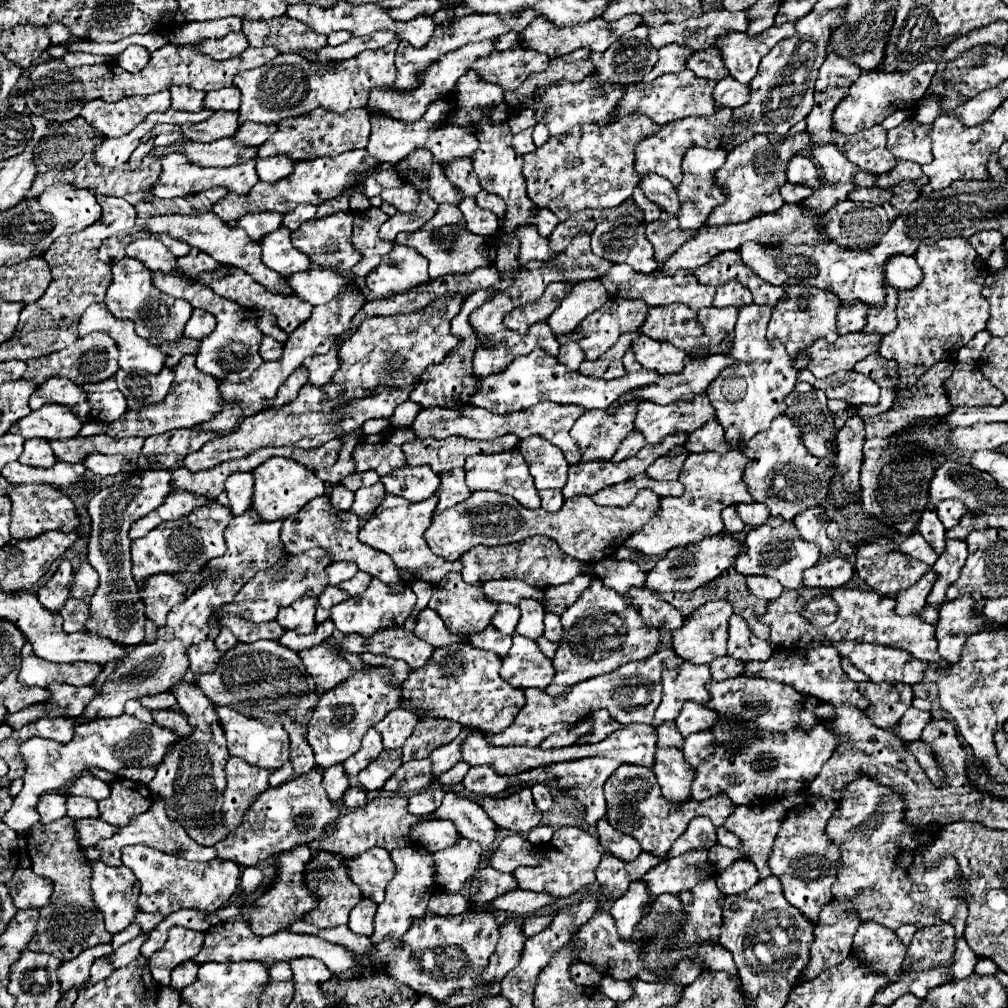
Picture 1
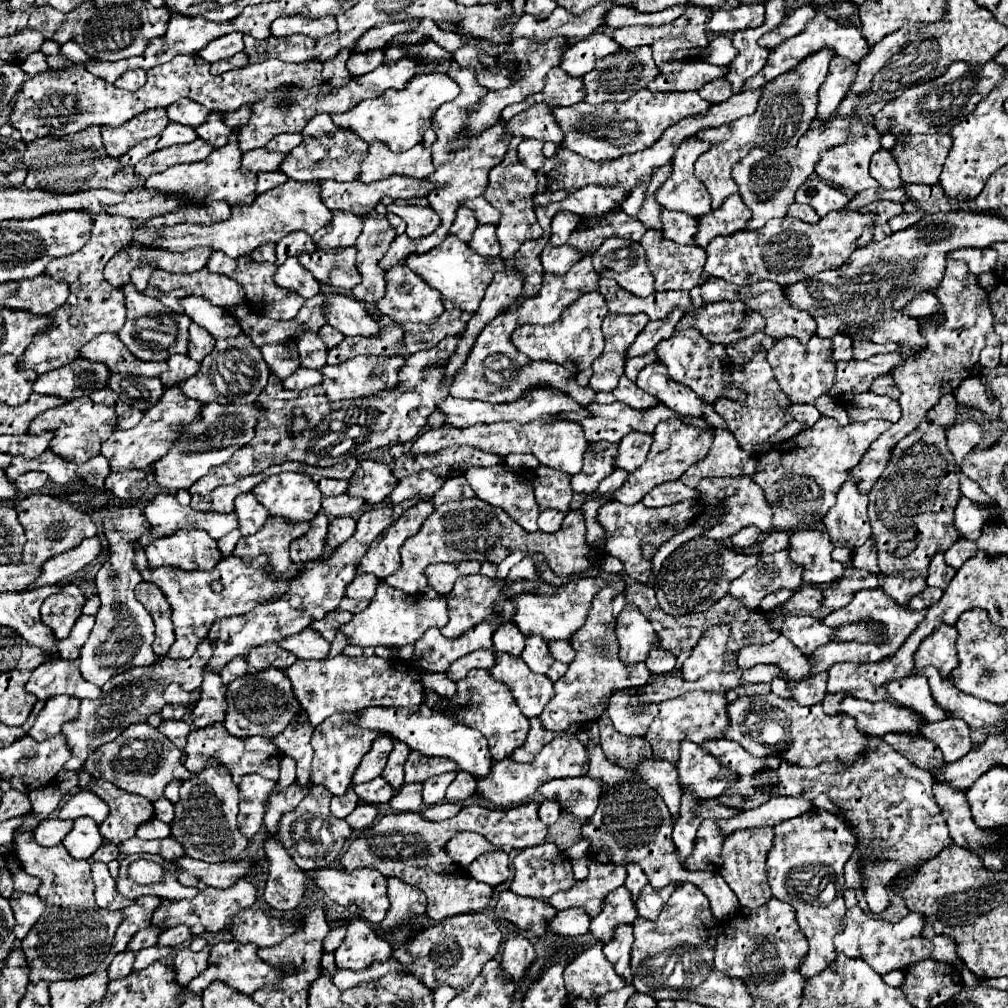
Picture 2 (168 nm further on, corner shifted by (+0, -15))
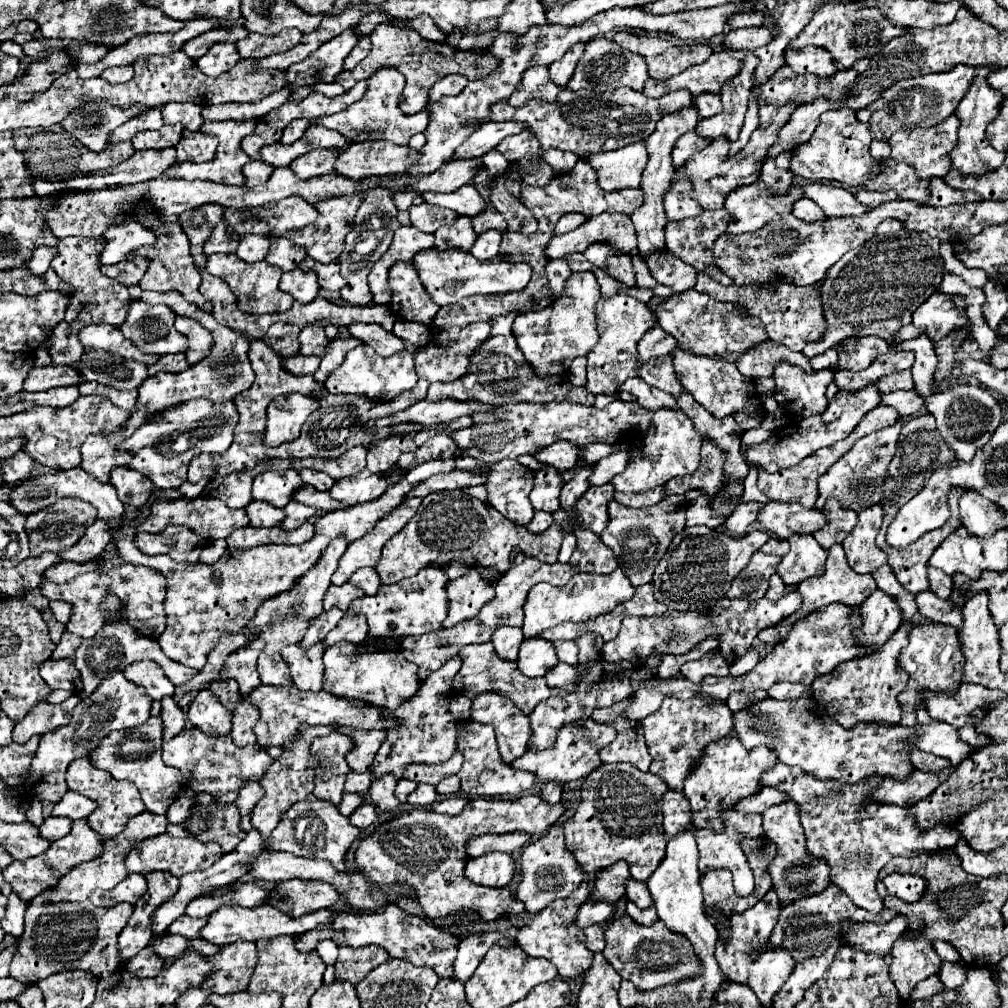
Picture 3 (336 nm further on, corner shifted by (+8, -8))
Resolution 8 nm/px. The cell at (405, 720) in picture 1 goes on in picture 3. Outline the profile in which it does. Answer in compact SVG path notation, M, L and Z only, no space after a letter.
M383 776L381 780L373 780L373 784L369 788L369 796L377 808L387 810L387 812L393 812L399 808L399 800L393 794L395 784L397 784L397 780L393 780L393 776Z

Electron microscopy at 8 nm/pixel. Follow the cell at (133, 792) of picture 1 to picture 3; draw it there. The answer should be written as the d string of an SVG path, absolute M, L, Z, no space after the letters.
M91 754L89 756L83 756L79 760L75 760L71 766L69 766L69 772L67 772L67 786L69 790L73 792L79 792L87 798L91 798L93 802L97 802L97 808L95 812L91 812L87 816L87 822L89 826L101 834L103 838L113 838L117 836L119 832L125 830L127 822L137 816L137 814L143 814L145 812L145 806L143 806L143 800L137 792L137 786L133 782L117 782L109 772L105 770L99 770L91 764Z

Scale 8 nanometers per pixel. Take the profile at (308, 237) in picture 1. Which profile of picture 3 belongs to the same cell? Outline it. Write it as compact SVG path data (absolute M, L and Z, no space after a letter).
M309 256L299 264L303 272L315 272L319 276L319 286L325 290L341 290L345 286L345 278L339 274L339 262L329 262L321 264L311 260Z

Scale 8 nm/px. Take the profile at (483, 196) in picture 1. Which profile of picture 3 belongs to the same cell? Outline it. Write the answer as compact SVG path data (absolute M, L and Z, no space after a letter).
M465 186L459 188L457 192L451 194L439 194L439 192L423 192L423 202L427 204L437 204L441 208L449 208L455 210L461 216L477 216L477 212L481 212L481 208L485 208L485 202L481 200L479 192L473 186Z

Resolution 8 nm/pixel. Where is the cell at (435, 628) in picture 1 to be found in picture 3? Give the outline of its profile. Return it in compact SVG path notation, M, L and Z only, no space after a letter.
M525 558L521 564L515 564L513 570L505 572L505 576L501 576L495 584L495 598L481 608L481 612L473 618L473 620L465 620L453 628L439 628L437 632L429 632L429 634L421 634L421 636L411 636L411 638L403 638L401 644L401 654L405 656L407 662L417 664L419 668L419 676L421 680L425 680L429 674L433 674L435 670L439 670L447 660L451 660L453 656L457 656L457 652L467 646L467 644L485 644L491 640L491 634L499 628L499 626L523 626L523 604L525 598L531 590L531 586L539 584L539 582L547 582L551 586L563 586L569 582L571 576L575 576L577 572L573 572L573 568L569 568L569 564L541 564L539 560L529 560Z

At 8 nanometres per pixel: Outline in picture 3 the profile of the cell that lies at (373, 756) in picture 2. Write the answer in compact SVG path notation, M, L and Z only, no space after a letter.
M339 728L345 736L353 740L353 748L347 754L347 764L353 772L365 772L369 768L369 760L377 754L381 740L385 740L385 730L353 730L353 728Z

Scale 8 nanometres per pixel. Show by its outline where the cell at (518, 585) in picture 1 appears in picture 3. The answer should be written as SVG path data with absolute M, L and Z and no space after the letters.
M617 568L609 576L593 576L593 574L577 574L573 576L565 586L553 588L551 584L537 584L531 588L527 602L525 602L525 624L523 634L525 638L535 638L543 630L553 628L565 620L571 622L587 622L601 614L611 612L619 604L631 600L635 596L637 588L623 576L623 572Z

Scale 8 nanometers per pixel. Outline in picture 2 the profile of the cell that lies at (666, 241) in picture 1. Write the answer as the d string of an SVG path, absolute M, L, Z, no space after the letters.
M653 229L647 231L641 239L641 245L647 253L647 267L651 275L655 277L655 289L657 291L669 291L669 289L693 289L695 285L701 285L701 267L705 265L705 249L697 245L679 245L663 237L661 231Z

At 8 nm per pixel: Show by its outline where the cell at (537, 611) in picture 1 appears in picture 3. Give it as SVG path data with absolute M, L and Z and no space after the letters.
M531 638L521 644L517 664L521 674L529 678L539 678L539 676L545 676L551 668L555 668L559 664L559 658L555 654L553 642Z

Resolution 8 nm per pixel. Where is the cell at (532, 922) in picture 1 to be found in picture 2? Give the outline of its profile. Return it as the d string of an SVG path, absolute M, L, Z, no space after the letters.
M515 935L509 937L505 943L505 949L501 953L501 967L505 967L505 975L513 977L515 983L523 979L523 971L533 963L535 959L535 947L529 939Z

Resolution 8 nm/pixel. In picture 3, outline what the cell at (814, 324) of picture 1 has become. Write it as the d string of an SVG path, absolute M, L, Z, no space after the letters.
M781 362L773 378L777 384L775 400L789 420L803 420L827 410L825 390L833 380L831 370L819 370L809 376L799 366Z

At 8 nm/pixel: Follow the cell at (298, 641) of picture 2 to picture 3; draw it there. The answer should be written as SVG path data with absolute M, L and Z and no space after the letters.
M293 644L285 650L281 650L281 656L287 660L293 684L299 690L311 690L311 692L321 692L323 690L323 644L315 644L309 650L301 650L299 644Z

